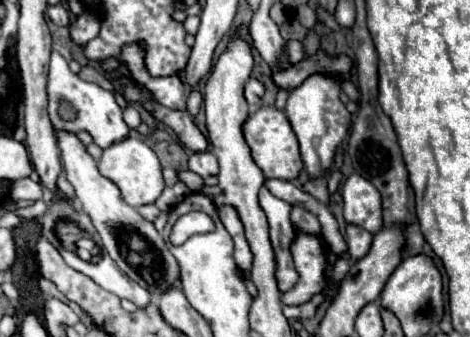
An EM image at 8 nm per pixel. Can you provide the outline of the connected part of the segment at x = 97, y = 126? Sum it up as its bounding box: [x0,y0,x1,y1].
[47,52,129,148]

